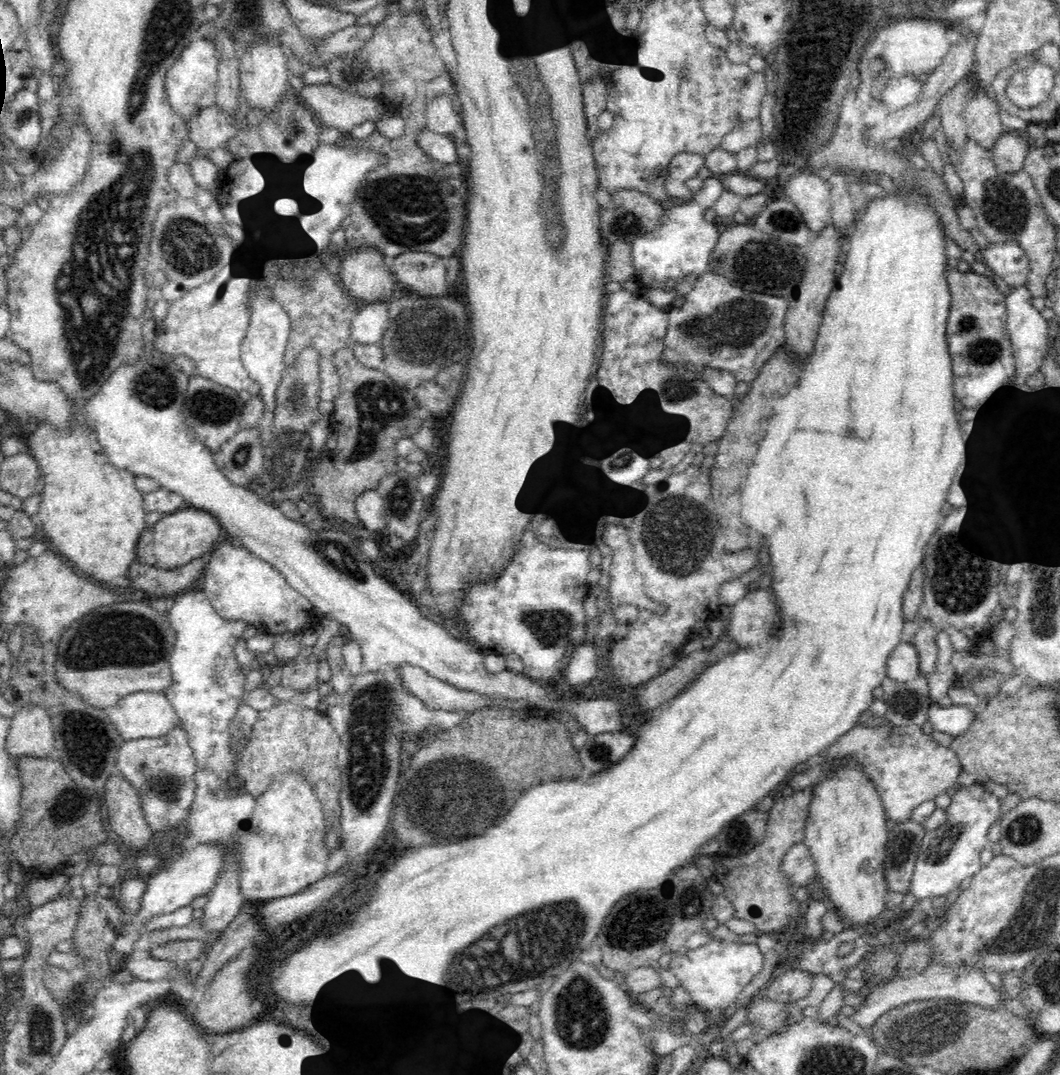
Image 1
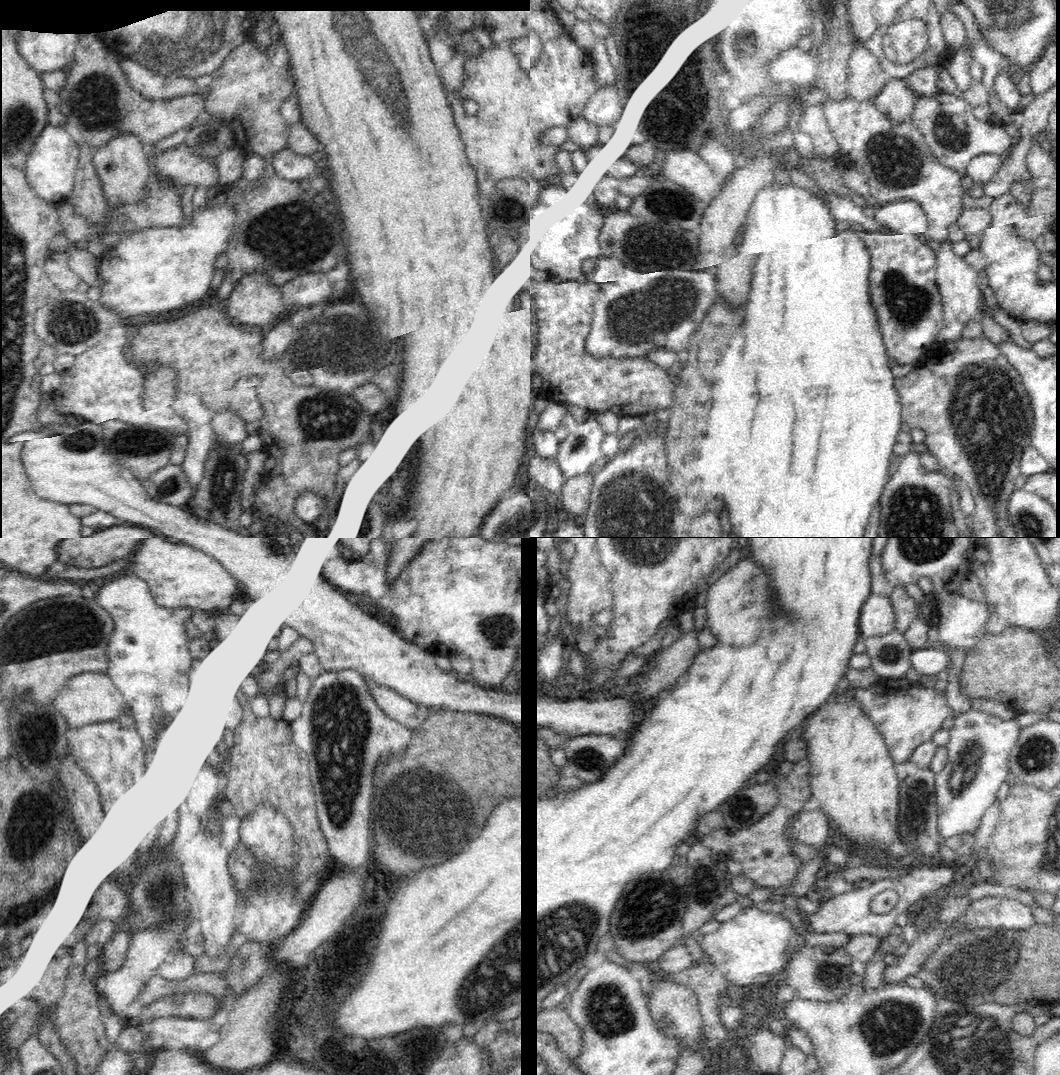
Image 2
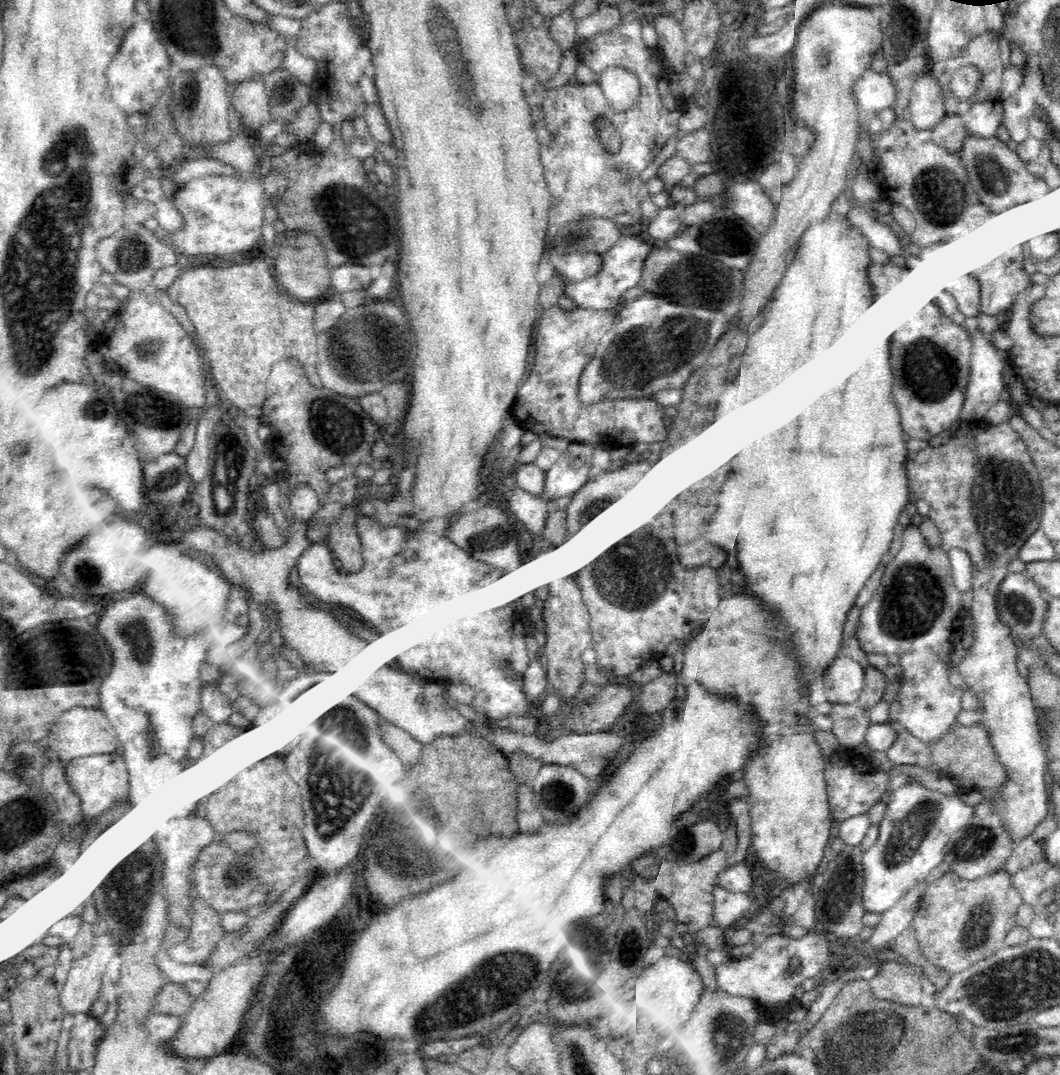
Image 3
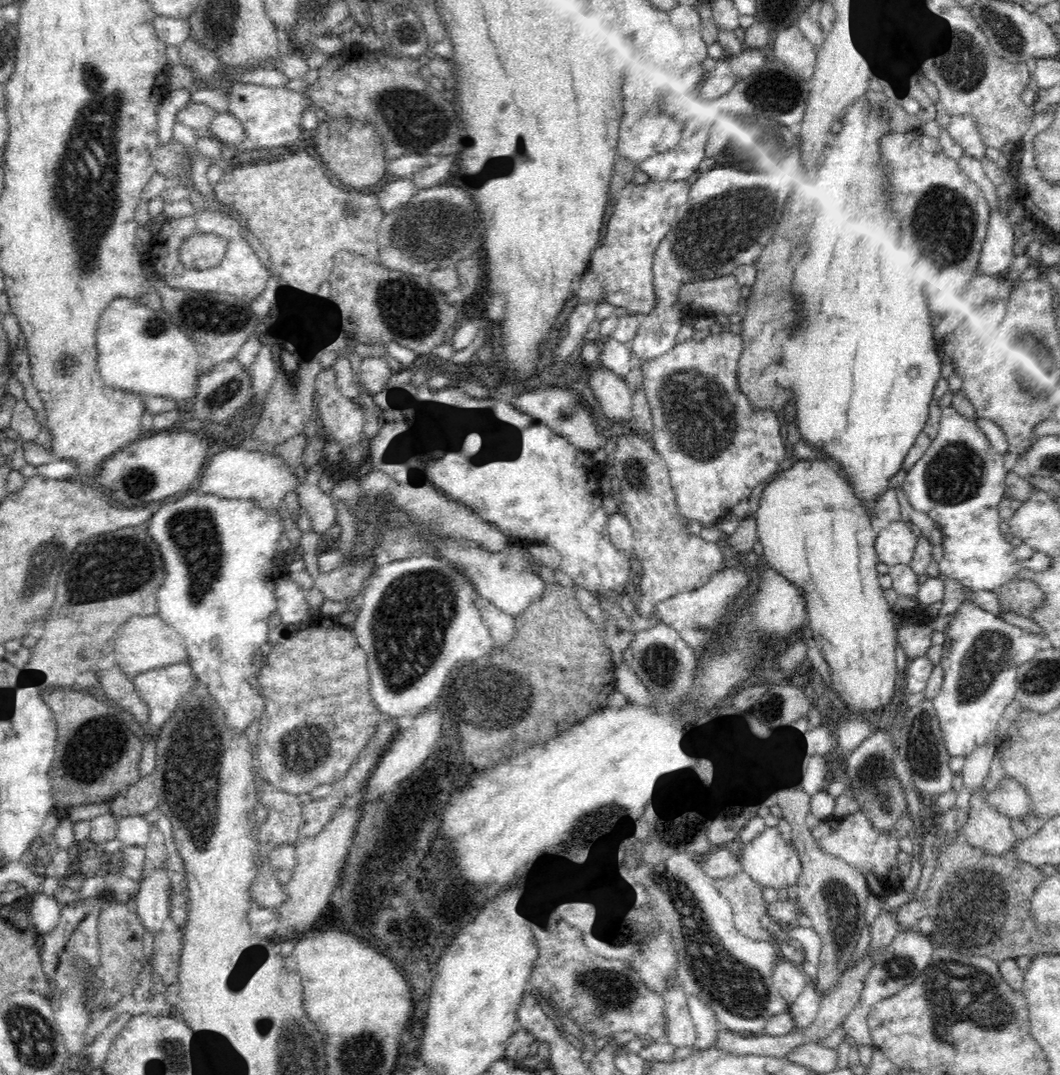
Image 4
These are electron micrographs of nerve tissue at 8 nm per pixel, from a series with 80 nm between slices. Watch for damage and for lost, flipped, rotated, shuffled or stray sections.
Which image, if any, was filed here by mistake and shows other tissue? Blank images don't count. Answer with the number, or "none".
none

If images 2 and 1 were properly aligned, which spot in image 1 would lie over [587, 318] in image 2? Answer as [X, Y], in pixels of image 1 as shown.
[654, 341]

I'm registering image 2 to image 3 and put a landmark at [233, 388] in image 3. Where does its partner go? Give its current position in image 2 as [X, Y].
[221, 410]

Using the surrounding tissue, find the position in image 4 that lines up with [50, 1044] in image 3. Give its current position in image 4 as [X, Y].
[137, 949]

